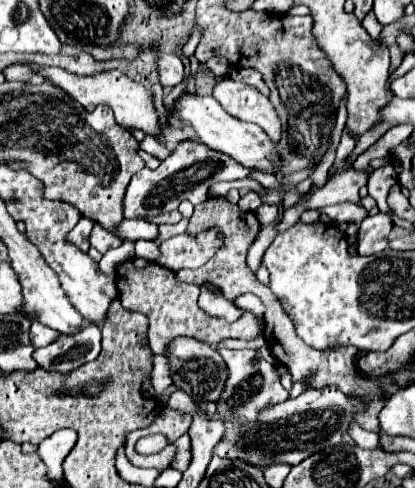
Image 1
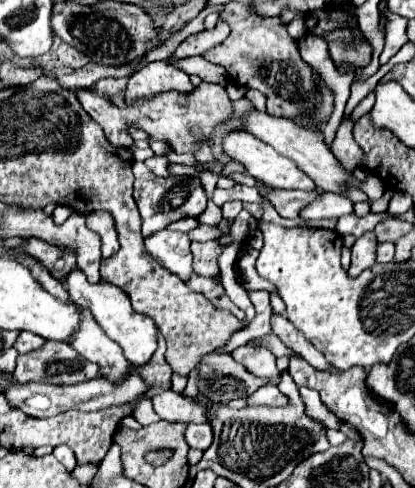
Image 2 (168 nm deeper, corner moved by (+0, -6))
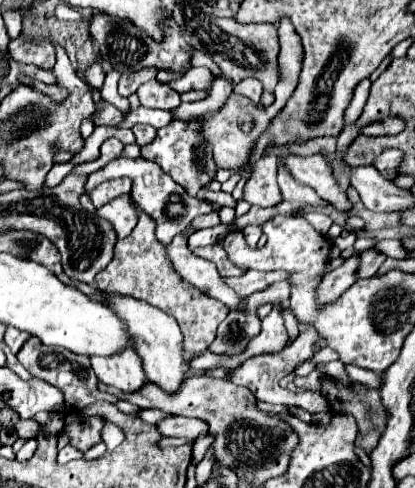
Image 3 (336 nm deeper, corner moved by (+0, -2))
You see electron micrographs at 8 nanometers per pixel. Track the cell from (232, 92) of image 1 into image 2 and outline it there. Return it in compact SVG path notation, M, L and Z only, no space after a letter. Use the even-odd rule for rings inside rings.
M251 109L243 115L243 127L245 131L253 133L255 137L259 137L261 141L265 141L267 145L271 145L277 153L281 155L287 155L291 161L295 161L295 165L305 171L319 189L323 191L333 191L333 193L339 193L339 189L343 185L347 185L347 173L341 169L339 161L335 159L335 155L327 149L327 145L323 143L323 135L321 133L315 133L315 131L309 131L305 129L303 125L297 125L295 121L291 119L285 119L285 117L273 117L273 115L267 115L267 113L261 113L257 109Z

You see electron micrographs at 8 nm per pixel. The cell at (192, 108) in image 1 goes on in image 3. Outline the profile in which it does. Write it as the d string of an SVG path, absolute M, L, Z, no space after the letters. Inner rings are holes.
M291 155L285 159L285 165L299 183L313 187L319 193L319 197L331 203L339 213L349 213L353 209L347 191L343 191L341 185L335 181L333 169L323 155L311 155L311 157Z

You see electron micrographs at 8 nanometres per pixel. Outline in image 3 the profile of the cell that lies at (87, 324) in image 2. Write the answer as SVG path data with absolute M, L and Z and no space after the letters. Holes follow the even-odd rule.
M127 349L123 355L115 357L91 357L91 367L101 383L123 393L135 393L149 383L141 357L133 349Z

